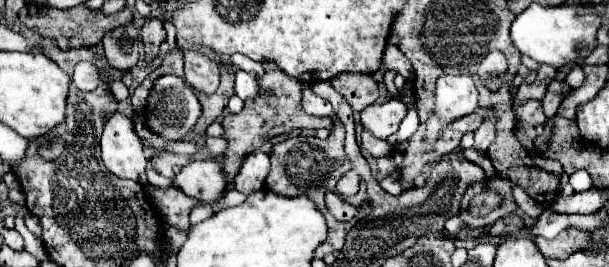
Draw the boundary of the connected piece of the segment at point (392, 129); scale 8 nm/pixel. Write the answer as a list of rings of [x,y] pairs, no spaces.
[[[390,99],[386,103],[372,103],[360,113],[362,127],[374,137],[386,139],[398,131],[400,121],[406,117],[406,105],[400,99]]]

